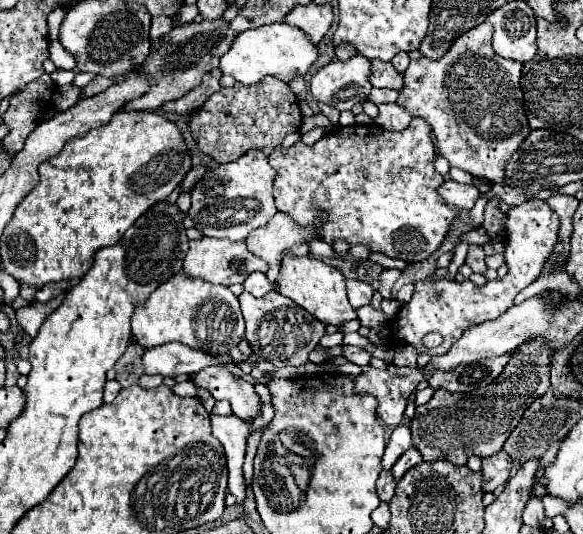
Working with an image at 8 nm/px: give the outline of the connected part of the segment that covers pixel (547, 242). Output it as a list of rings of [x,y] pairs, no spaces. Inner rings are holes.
[[[534,199],[512,207],[506,214],[508,248],[504,256],[508,264],[508,274],[500,280],[487,281],[486,286],[482,288],[474,286],[468,279],[466,282],[434,280],[434,278],[418,280],[414,284],[414,294],[410,302],[404,304],[396,316],[396,332],[394,332],[394,320],[388,322],[392,330],[392,342],[396,340],[396,344],[414,346],[416,352],[426,352],[428,356],[440,356],[450,350],[450,346],[462,336],[466,328],[474,324],[482,324],[486,320],[496,320],[514,304],[516,294],[538,278],[542,270],[542,262],[546,262],[546,254],[550,254],[554,242],[558,242],[558,226],[560,226],[558,216],[550,210],[546,201]],[[428,332],[442,334],[444,344],[432,350],[422,346],[422,338]]]

